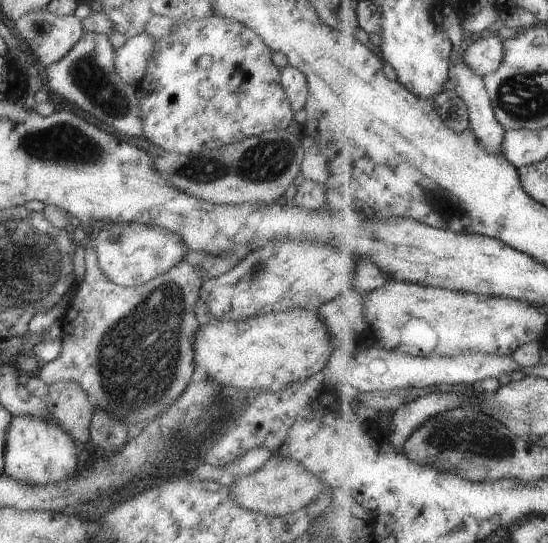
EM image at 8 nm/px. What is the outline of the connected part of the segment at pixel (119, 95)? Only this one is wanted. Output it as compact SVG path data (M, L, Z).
M84 32L65 57L45 67L46 86L57 97L73 103L75 107L112 127L119 134L143 137L139 117L141 93L137 93L135 84L127 85L117 77L113 69L113 57L115 53L107 36Z

